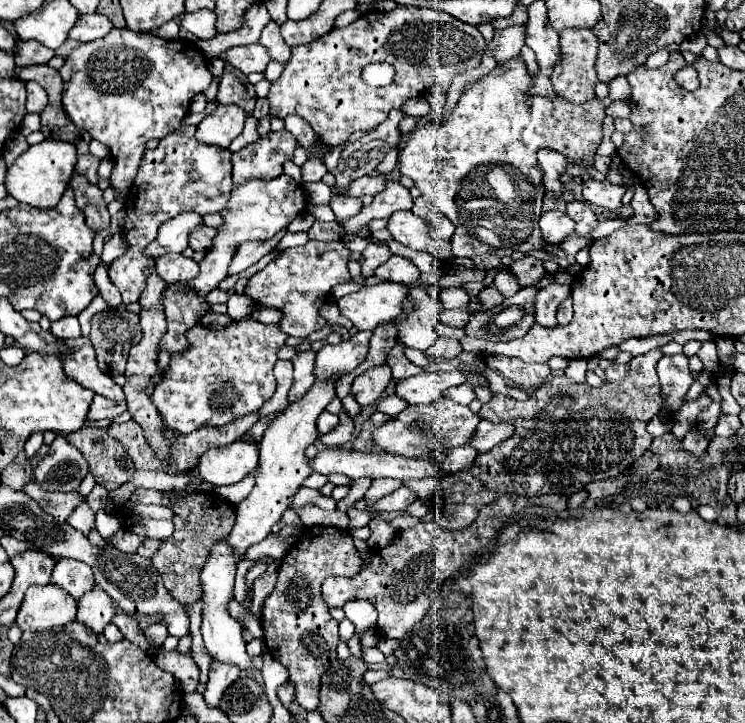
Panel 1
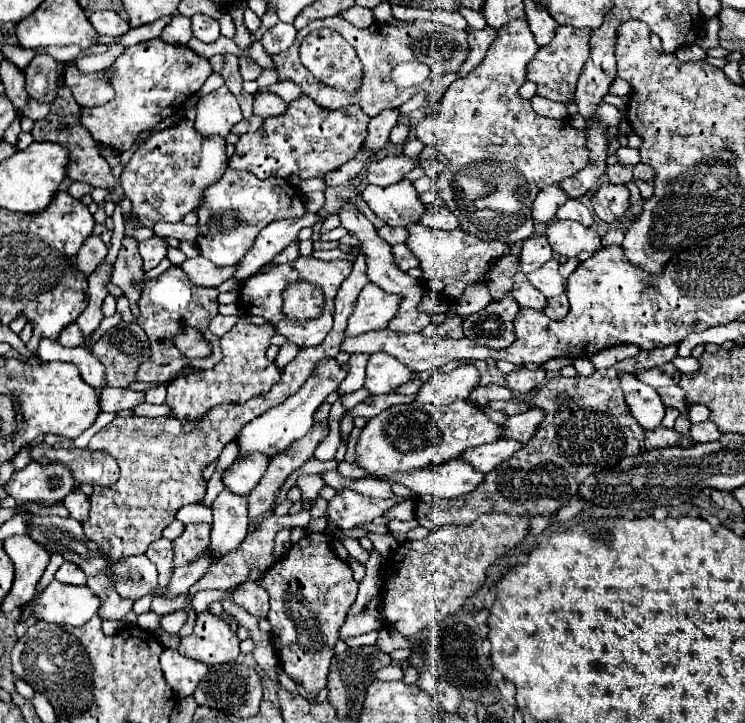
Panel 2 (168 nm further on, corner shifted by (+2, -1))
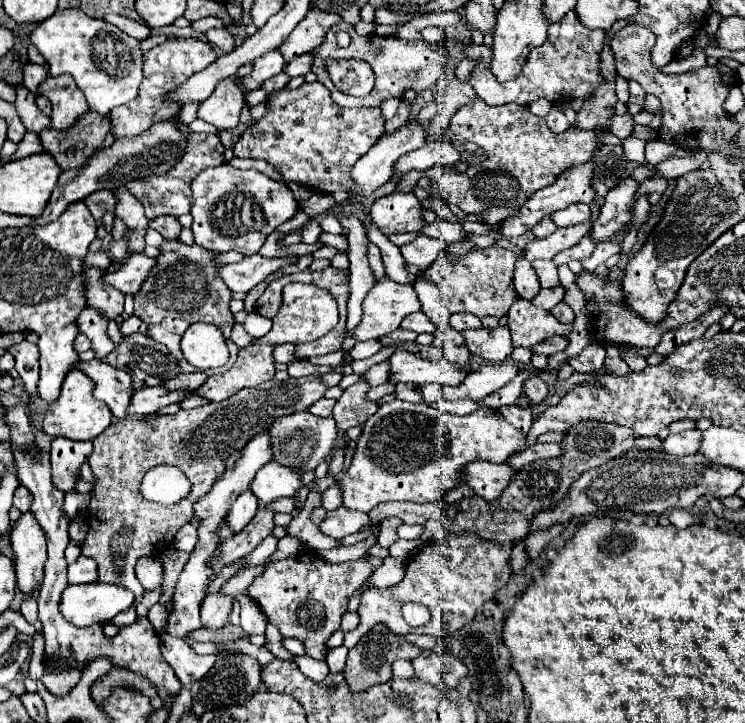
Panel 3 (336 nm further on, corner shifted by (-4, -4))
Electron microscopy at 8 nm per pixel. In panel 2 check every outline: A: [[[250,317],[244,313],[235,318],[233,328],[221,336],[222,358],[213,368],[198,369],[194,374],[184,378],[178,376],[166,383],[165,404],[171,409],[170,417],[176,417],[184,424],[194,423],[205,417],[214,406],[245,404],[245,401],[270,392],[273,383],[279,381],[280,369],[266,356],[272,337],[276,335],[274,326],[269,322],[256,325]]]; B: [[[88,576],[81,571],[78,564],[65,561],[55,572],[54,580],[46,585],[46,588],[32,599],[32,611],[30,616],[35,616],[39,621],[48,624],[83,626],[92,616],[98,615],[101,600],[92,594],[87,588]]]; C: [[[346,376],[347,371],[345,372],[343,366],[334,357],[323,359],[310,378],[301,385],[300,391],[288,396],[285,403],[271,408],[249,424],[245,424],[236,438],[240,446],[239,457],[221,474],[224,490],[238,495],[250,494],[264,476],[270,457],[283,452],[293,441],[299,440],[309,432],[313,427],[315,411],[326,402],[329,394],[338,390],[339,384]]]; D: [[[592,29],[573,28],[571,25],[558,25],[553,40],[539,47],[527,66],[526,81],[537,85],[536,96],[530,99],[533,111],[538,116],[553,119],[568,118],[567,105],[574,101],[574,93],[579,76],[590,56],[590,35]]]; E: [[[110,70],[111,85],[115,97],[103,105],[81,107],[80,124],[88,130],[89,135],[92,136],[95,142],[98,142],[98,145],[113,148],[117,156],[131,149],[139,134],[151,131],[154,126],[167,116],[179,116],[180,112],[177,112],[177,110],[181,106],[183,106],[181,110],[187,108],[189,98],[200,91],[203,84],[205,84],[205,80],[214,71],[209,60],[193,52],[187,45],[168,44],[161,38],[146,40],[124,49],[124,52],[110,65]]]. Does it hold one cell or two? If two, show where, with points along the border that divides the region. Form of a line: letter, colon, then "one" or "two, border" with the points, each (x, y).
A: one
B: two, border (54, 580), (74, 585), (85, 585)
C: two, border (239, 456), (254, 453), (257, 450), (269, 457)
D: two, border (536, 95), (542, 95), (558, 101), (565, 107)
E: one

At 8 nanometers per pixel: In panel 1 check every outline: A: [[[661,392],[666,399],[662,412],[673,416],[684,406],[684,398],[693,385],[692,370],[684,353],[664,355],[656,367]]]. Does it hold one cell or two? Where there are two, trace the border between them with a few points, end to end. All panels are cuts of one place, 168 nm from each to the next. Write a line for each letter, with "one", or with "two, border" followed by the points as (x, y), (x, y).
A: one

